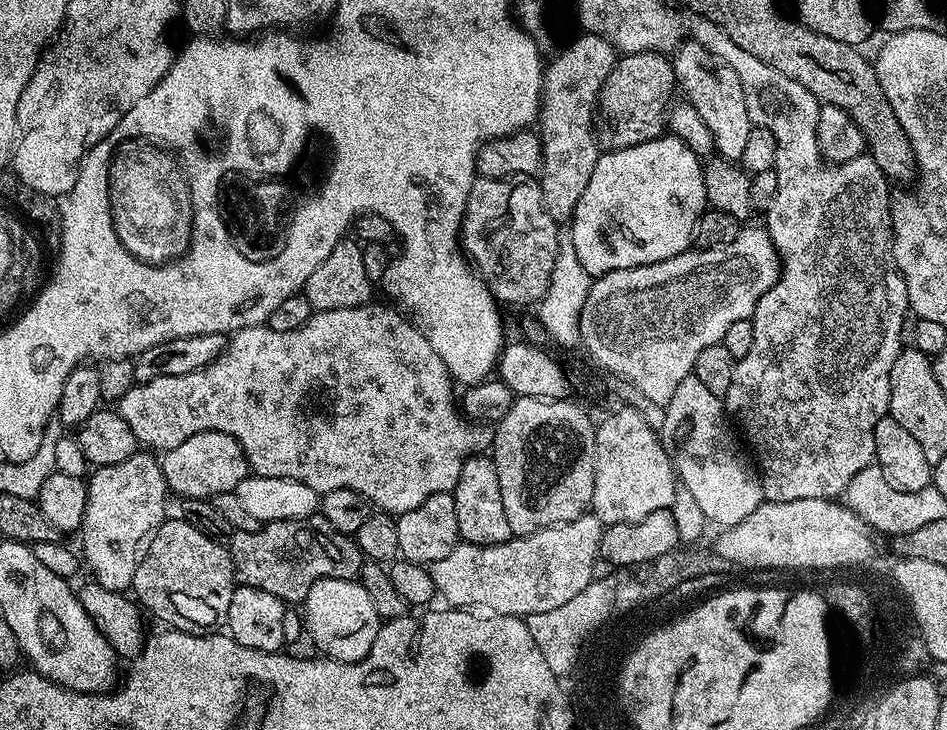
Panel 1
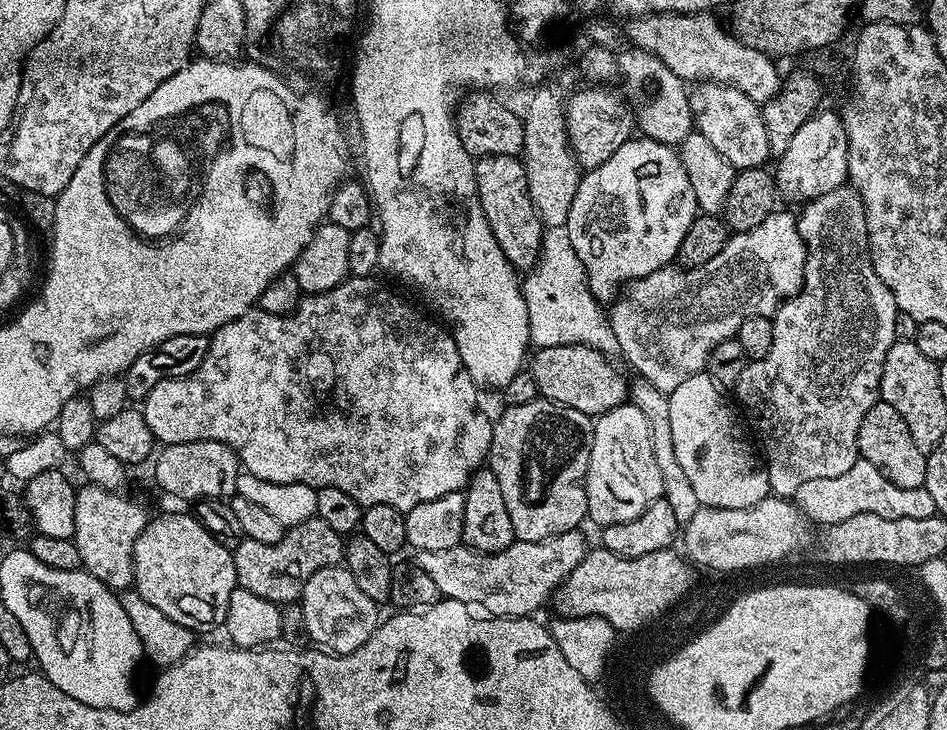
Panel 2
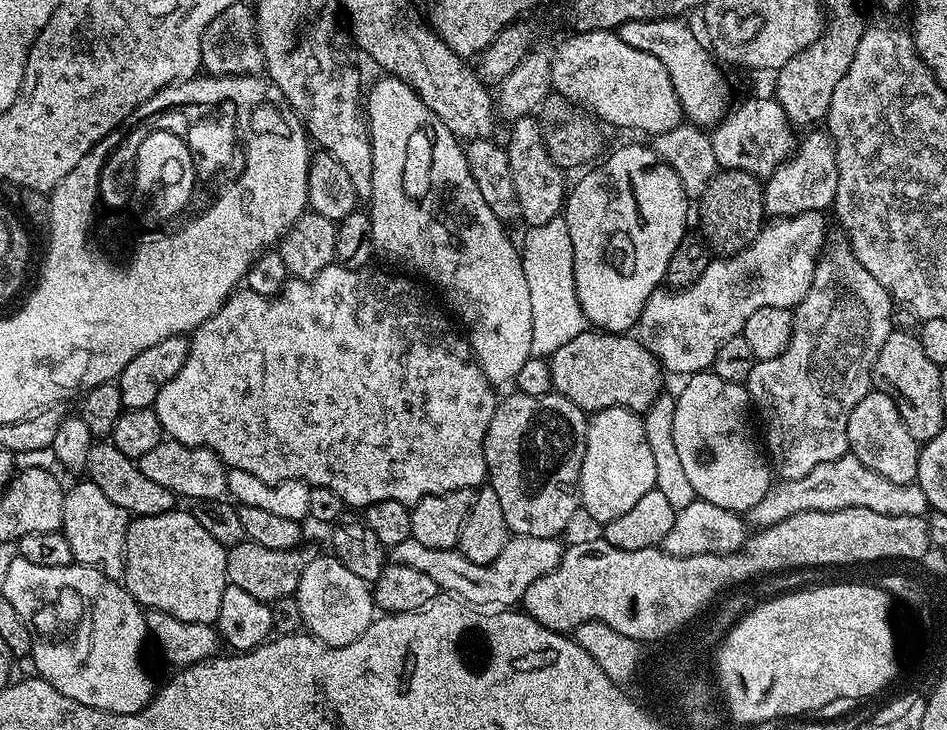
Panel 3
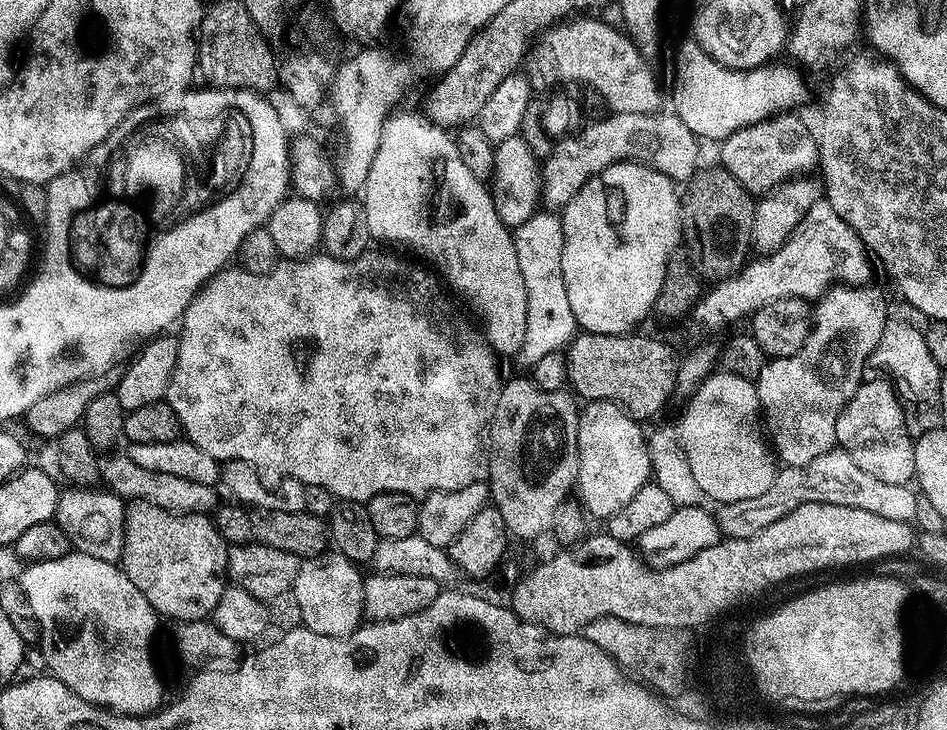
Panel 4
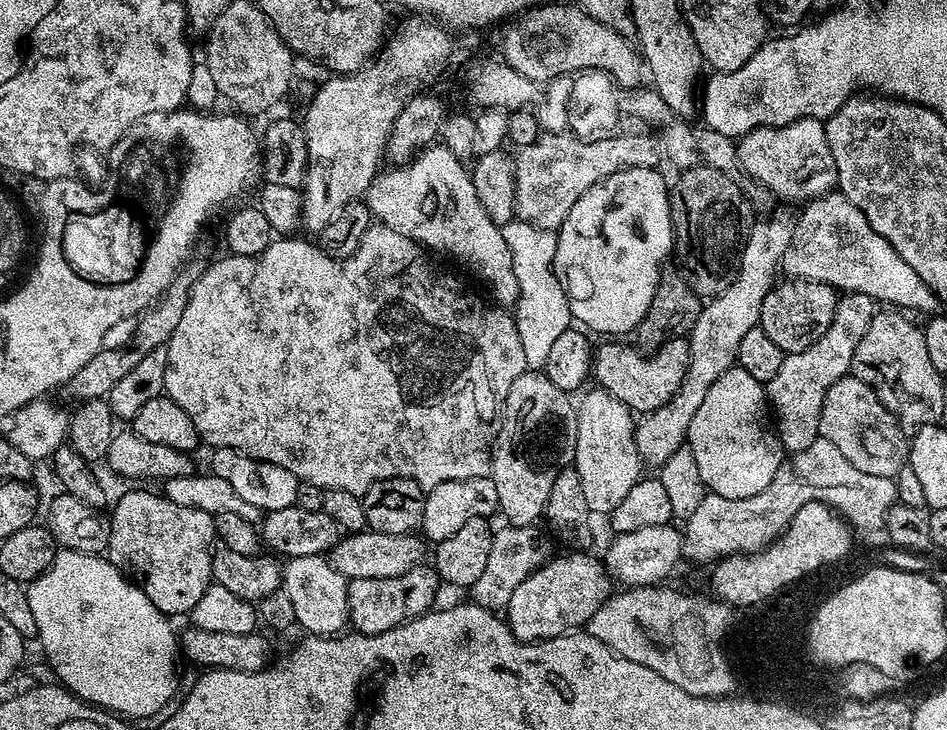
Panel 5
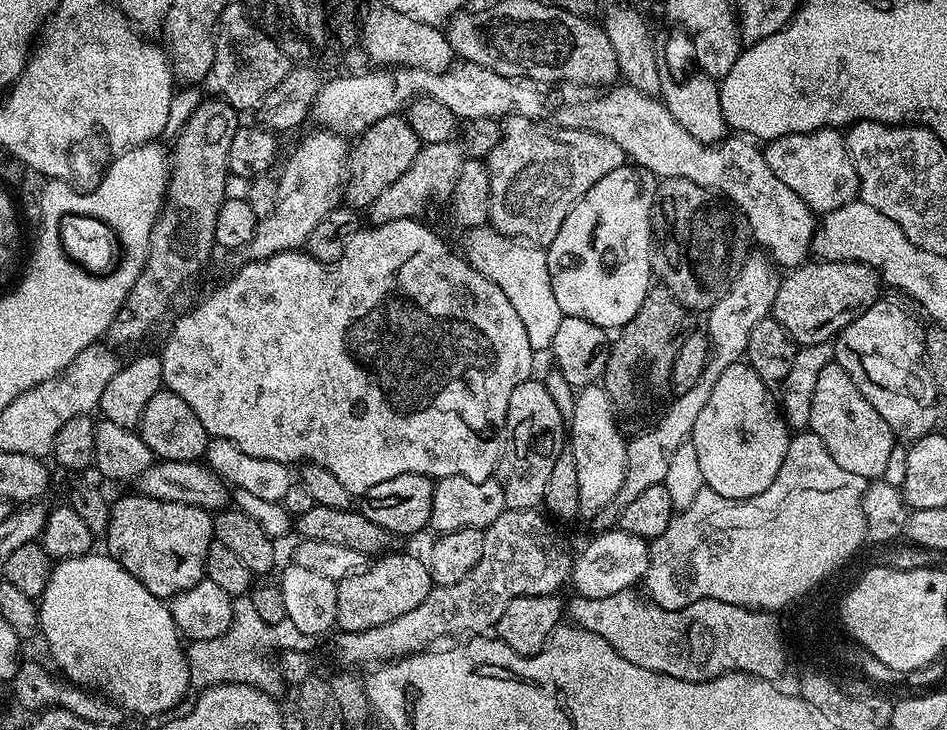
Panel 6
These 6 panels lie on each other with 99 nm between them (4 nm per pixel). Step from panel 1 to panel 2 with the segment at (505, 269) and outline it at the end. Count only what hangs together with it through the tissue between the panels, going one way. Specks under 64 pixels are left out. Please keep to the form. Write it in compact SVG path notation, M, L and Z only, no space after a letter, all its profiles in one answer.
M481 156L479 159L475 161L476 165L476 193L478 194L478 198L480 199L480 205L482 206L482 214L486 216L486 222L490 226L490 230L494 234L494 238L498 242L498 246L502 246L502 250L506 254L506 258L510 263L512 263L512 267L517 270L527 270L532 267L533 264L536 263L536 256L540 252L540 238L542 235L542 225L540 223L540 218L538 214L535 212L534 206L531 204L530 194L527 190L527 180L526 180L526 170L524 169L524 162L522 159L517 158L515 156Z

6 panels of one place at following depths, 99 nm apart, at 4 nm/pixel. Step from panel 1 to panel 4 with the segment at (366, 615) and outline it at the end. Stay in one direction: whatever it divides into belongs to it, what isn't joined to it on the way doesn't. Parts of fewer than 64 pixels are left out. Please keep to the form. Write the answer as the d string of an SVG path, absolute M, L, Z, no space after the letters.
M329 550L322 556L307 557L298 570L298 578L294 582L290 596L296 599L296 608L300 611L299 623L309 628L314 634L322 634L330 638L344 638L361 627L364 614L364 576L353 561L347 560L341 552Z

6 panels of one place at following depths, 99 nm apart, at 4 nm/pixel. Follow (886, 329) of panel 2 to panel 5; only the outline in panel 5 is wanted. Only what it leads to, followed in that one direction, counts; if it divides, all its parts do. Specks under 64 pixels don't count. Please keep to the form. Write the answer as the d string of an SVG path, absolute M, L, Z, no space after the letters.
M849 293L839 299L831 326L813 345L800 353L785 355L778 374L766 385L770 408L776 411L774 431L789 453L806 450L820 436L820 415L826 390L849 371L856 347L869 329L876 313L876 302L868 295Z

